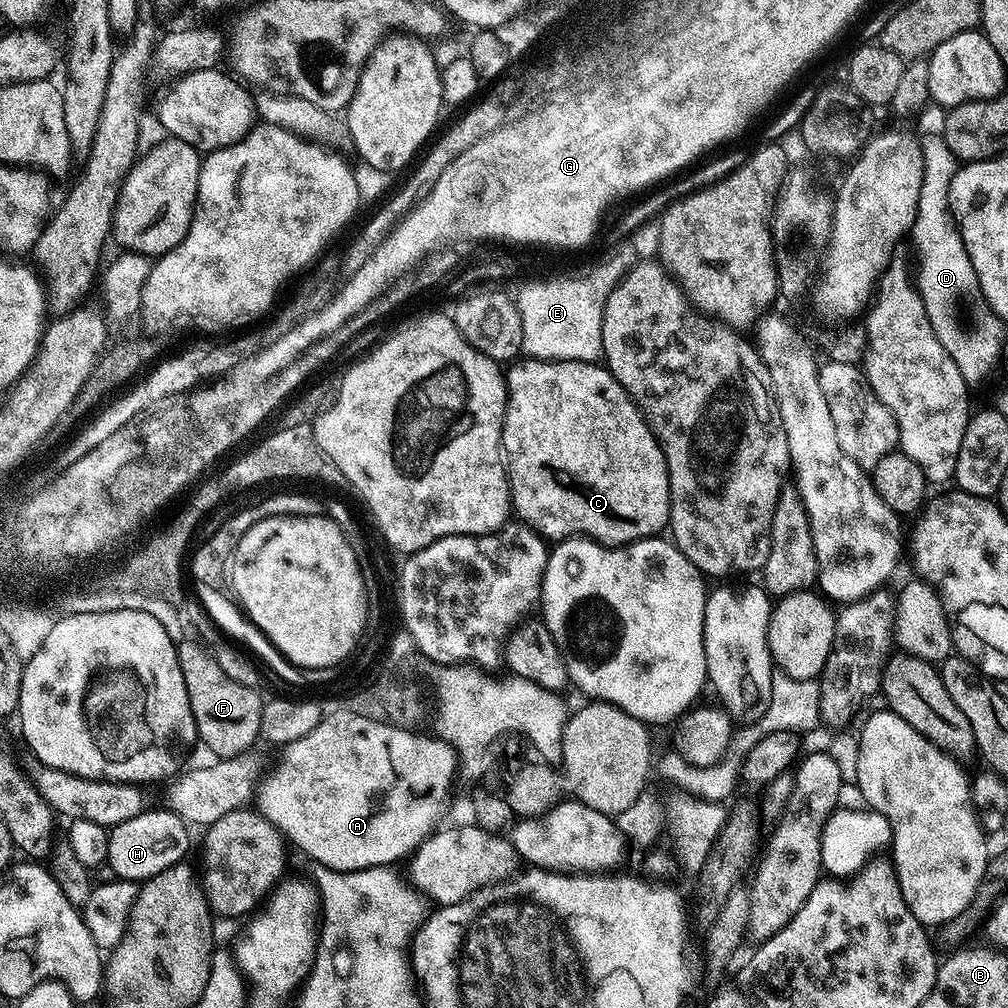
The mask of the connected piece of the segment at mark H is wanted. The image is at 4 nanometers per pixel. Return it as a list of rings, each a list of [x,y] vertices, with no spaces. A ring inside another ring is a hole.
[[[142,810],[134,818],[126,818],[108,833],[108,859],[106,863],[114,868],[122,880],[143,882],[162,874],[170,866],[181,863],[188,852],[189,825],[178,814],[161,810],[148,812]]]

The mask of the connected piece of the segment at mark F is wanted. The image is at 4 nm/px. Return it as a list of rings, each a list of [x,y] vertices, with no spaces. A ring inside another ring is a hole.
[[[181,639],[176,653],[178,666],[182,666],[182,678],[186,678],[186,694],[190,698],[190,710],[194,714],[199,743],[204,743],[216,758],[245,755],[248,747],[257,743],[260,734],[264,709],[260,692],[230,678],[215,655],[192,640]]]

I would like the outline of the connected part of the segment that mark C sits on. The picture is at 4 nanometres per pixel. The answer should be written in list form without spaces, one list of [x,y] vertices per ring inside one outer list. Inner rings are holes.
[[[520,358],[515,361],[507,369],[506,379],[508,382],[508,405],[506,406],[506,414],[504,415],[504,438],[502,441],[502,451],[506,457],[506,467],[508,470],[508,486],[512,489],[512,506],[515,515],[519,517],[523,523],[527,524],[528,527],[533,528],[535,532],[539,532],[544,537],[545,541],[548,542],[559,542],[575,537],[579,534],[581,537],[589,540],[594,540],[598,544],[605,546],[623,546],[625,544],[633,544],[636,540],[651,540],[659,537],[660,532],[669,527],[670,524],[670,478],[668,477],[668,471],[666,470],[666,458],[662,454],[662,450],[658,446],[658,442],[654,438],[654,434],[648,428],[648,423],[645,422],[644,416],[640,412],[639,408],[636,407],[636,403],[632,401],[626,394],[626,390],[623,386],[613,378],[611,372],[608,371],[607,367],[603,363],[590,361],[572,361],[572,360],[535,360],[531,358]]]

